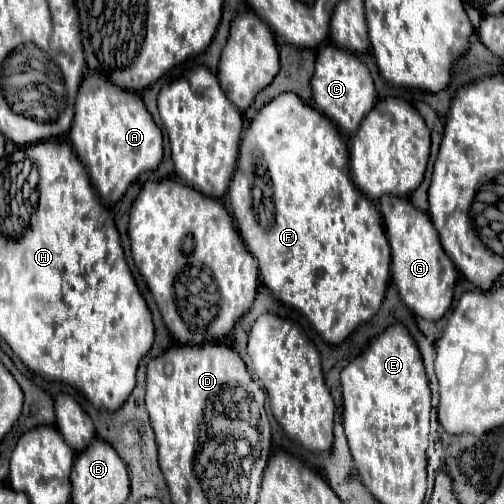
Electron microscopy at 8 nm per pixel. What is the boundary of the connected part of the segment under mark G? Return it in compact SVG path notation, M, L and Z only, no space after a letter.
M385 195L379 201L379 211L391 245L391 279L399 289L399 297L417 317L429 321L441 319L453 301L457 269L445 255L431 219L409 199L393 195Z

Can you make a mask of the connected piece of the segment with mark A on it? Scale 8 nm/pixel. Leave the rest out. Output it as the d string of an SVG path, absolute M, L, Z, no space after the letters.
M89 75L81 83L69 141L79 155L79 161L87 167L91 185L107 207L115 205L141 173L155 171L163 157L161 129L145 109L143 99L115 87L101 75Z

